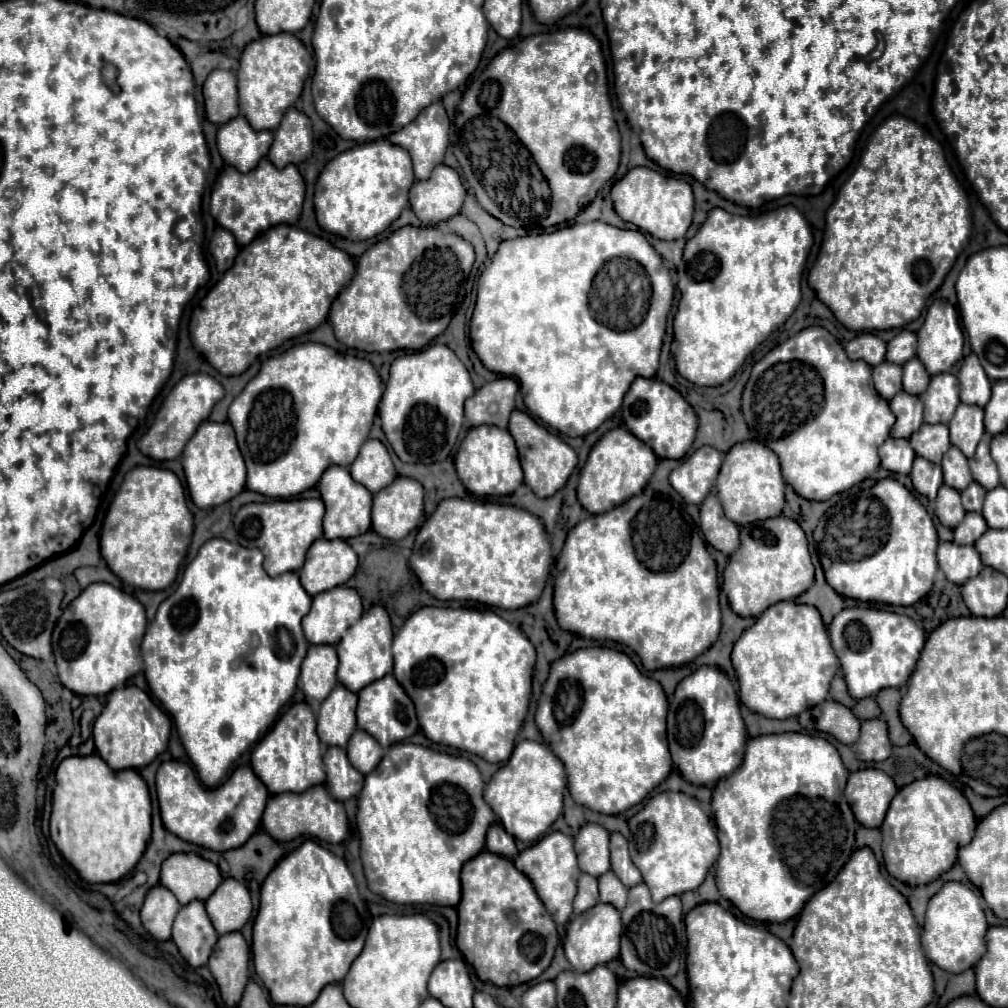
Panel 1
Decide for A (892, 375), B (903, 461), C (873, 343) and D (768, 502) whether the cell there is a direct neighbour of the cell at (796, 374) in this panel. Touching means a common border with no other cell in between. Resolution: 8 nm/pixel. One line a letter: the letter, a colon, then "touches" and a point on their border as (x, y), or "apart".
A: touches (875, 387)
B: touches (878, 450)
C: touches (855, 359)
D: touches (775, 454)

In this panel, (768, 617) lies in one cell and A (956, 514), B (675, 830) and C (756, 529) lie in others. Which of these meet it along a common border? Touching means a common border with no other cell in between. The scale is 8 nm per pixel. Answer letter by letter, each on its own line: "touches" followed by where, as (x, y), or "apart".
A: apart
B: apart
C: touches (775, 603)

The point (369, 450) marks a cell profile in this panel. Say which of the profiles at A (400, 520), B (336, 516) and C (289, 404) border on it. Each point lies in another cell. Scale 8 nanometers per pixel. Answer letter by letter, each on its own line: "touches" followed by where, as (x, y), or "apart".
A: touches (386, 486)
B: touches (358, 482)
C: touches (358, 452)

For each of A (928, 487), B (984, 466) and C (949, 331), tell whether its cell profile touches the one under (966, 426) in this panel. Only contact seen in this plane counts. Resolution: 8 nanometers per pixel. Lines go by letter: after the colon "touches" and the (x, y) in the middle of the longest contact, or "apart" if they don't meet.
A: apart
B: touches (977, 446)
C: apart

